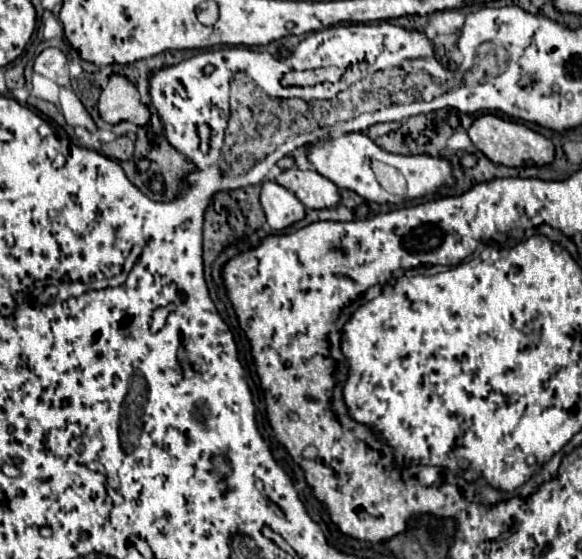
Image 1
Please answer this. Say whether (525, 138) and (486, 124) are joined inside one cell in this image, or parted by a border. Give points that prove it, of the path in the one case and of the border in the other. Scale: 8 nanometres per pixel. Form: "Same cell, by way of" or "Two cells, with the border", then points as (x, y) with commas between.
Same cell, by way of (506, 127)

